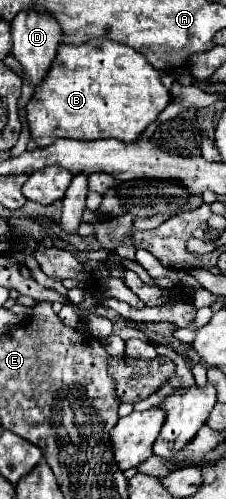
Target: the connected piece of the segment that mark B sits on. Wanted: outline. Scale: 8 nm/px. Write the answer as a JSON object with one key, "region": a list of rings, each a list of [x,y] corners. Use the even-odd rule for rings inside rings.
{"region":[[[91,40],[81,46],[61,44],[47,76],[35,86],[35,92],[27,104],[27,120],[31,138],[39,148],[45,148],[55,142],[55,138],[73,138],[73,140],[101,140],[117,138],[123,142],[135,142],[141,132],[157,120],[163,108],[171,102],[169,90],[161,84],[159,70],[155,70],[139,52],[125,44],[113,40]]]}

